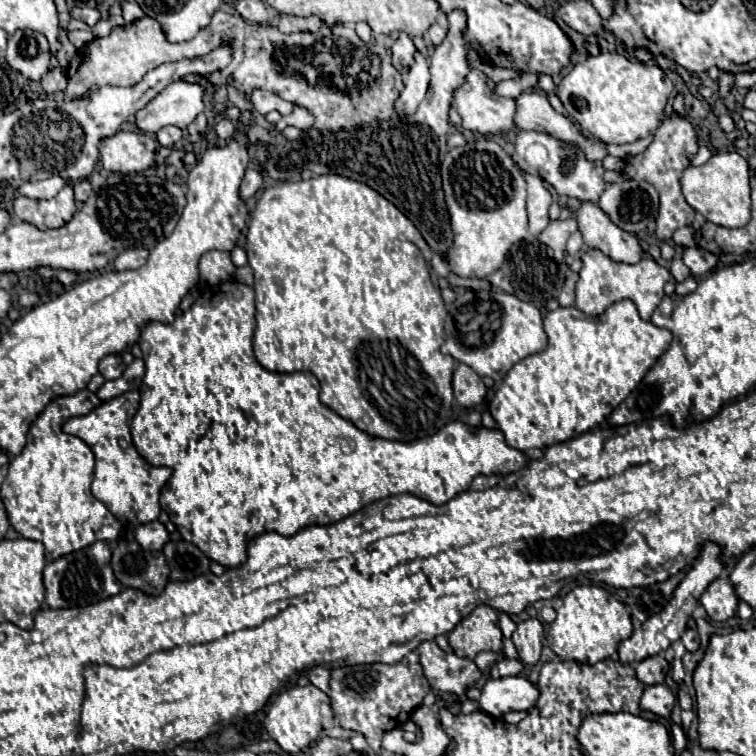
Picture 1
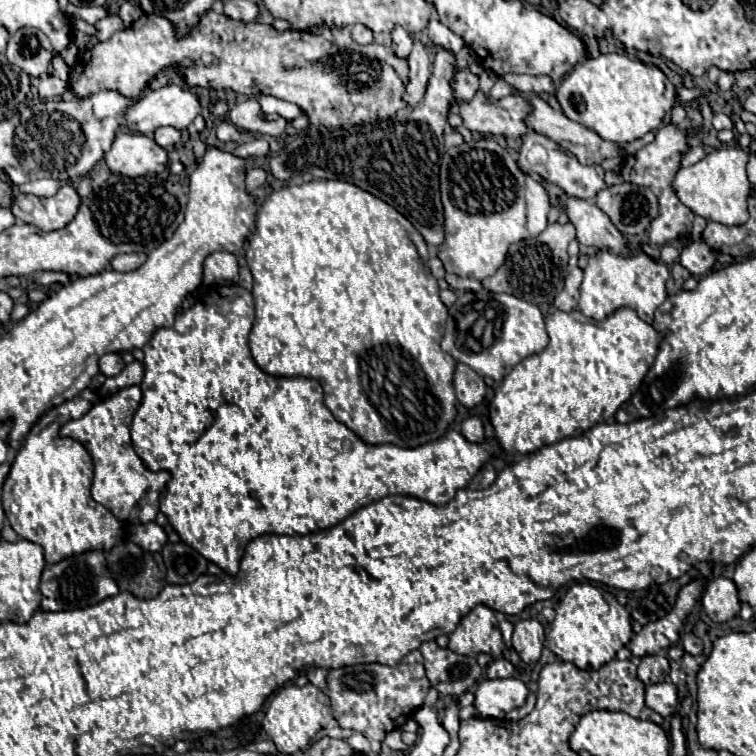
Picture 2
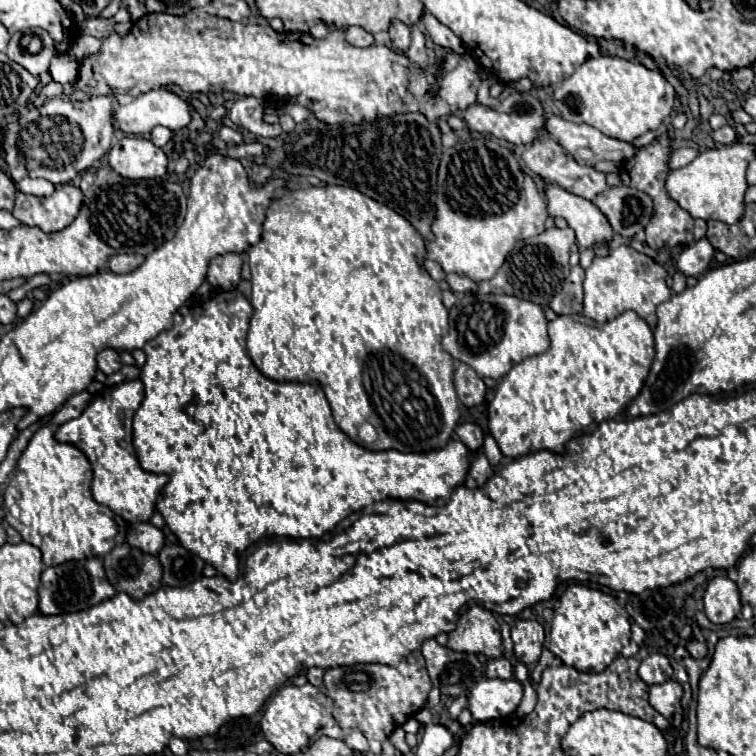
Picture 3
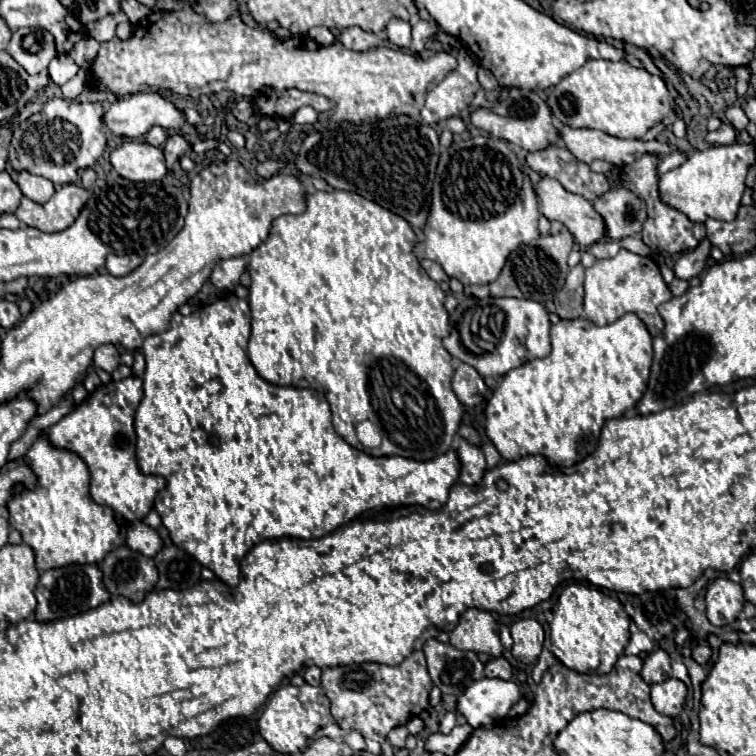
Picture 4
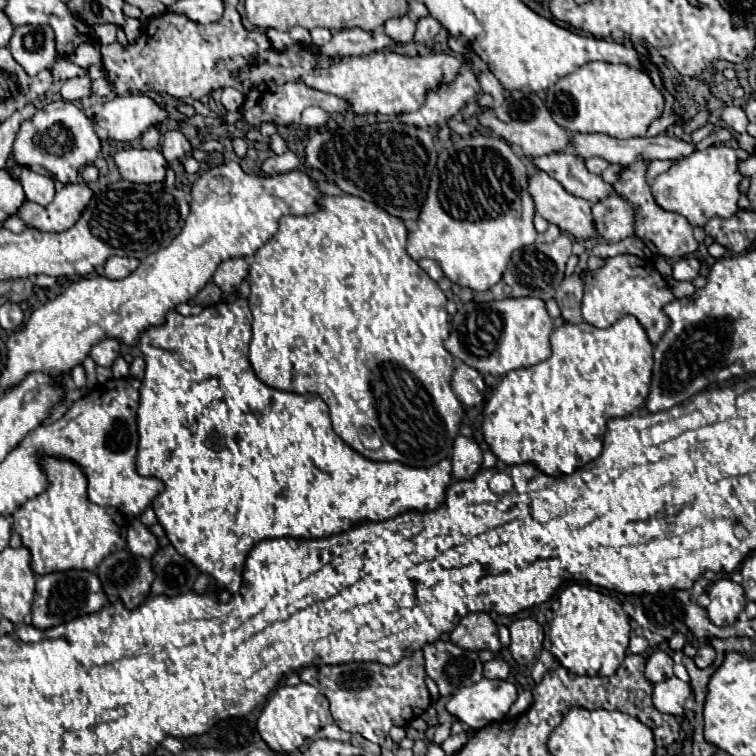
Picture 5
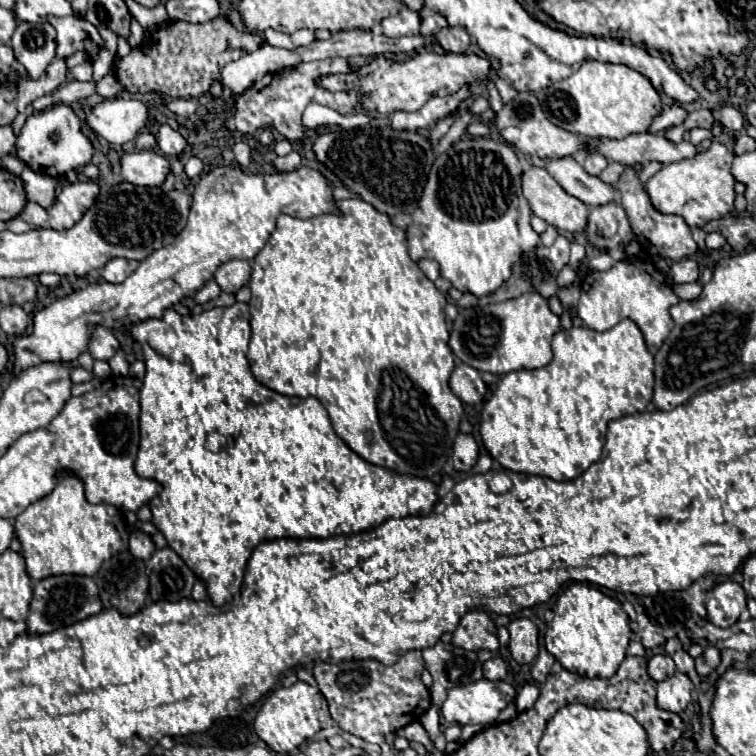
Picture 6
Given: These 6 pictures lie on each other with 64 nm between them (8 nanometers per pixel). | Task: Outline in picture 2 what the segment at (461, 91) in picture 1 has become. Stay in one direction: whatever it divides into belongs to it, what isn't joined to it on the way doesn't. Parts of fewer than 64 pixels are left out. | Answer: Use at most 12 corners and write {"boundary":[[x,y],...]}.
{"boundary":[[476,90],[460,104],[464,126],[480,134],[524,136],[522,98],[490,102]]}

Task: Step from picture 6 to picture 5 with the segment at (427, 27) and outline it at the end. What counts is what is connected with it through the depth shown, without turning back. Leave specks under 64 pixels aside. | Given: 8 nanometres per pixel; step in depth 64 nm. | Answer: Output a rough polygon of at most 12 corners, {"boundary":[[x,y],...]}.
{"boundary":[[432,16],[418,18],[414,42],[424,44],[440,32]]}

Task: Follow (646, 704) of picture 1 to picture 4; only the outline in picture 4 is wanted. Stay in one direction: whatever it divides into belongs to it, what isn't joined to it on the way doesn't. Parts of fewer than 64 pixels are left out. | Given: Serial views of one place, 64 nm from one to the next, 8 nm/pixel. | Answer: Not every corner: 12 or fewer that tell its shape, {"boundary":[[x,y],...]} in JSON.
{"boundary":[[684,682],[652,684],[652,704],[664,716],[678,716],[686,698]]}

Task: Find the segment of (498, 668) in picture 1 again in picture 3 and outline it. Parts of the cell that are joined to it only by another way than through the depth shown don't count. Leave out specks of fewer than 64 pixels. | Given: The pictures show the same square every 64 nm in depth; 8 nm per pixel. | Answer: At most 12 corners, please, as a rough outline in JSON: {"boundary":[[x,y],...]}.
{"boundary":[[506,658],[488,660],[488,678],[512,678],[514,668]]}

